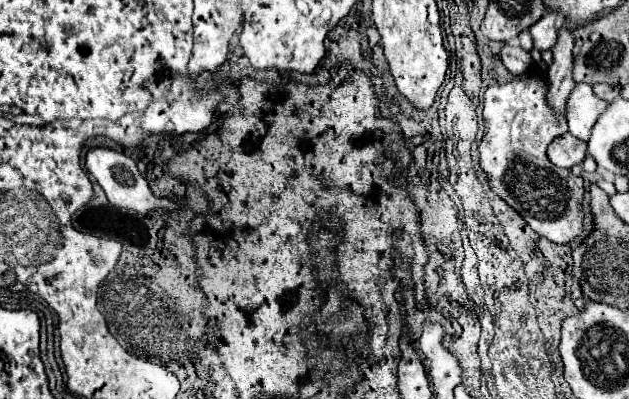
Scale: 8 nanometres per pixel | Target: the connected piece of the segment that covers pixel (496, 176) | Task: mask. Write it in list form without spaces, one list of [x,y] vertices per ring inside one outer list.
[[[535,69],[527,71],[525,75],[503,83],[503,85],[493,85],[485,91],[483,95],[483,119],[485,119],[485,135],[479,143],[479,153],[481,153],[481,167],[489,177],[489,183],[493,191],[505,199],[529,225],[533,231],[537,231],[541,237],[567,245],[579,233],[583,231],[583,179],[573,175],[569,169],[555,167],[547,159],[547,147],[549,143],[567,131],[567,121],[565,115],[555,115],[549,111],[545,103],[545,93],[547,93],[547,79],[541,77]]]

